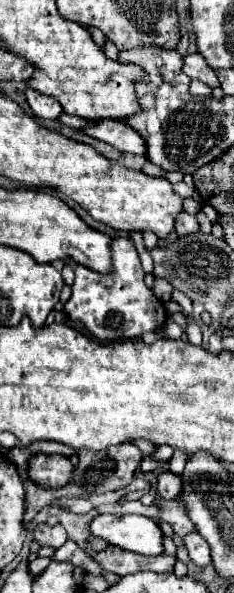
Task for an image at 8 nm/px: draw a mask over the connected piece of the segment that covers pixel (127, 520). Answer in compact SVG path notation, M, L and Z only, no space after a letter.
M100 515L100 537L140 555L162 555L164 533L156 521L142 515Z

